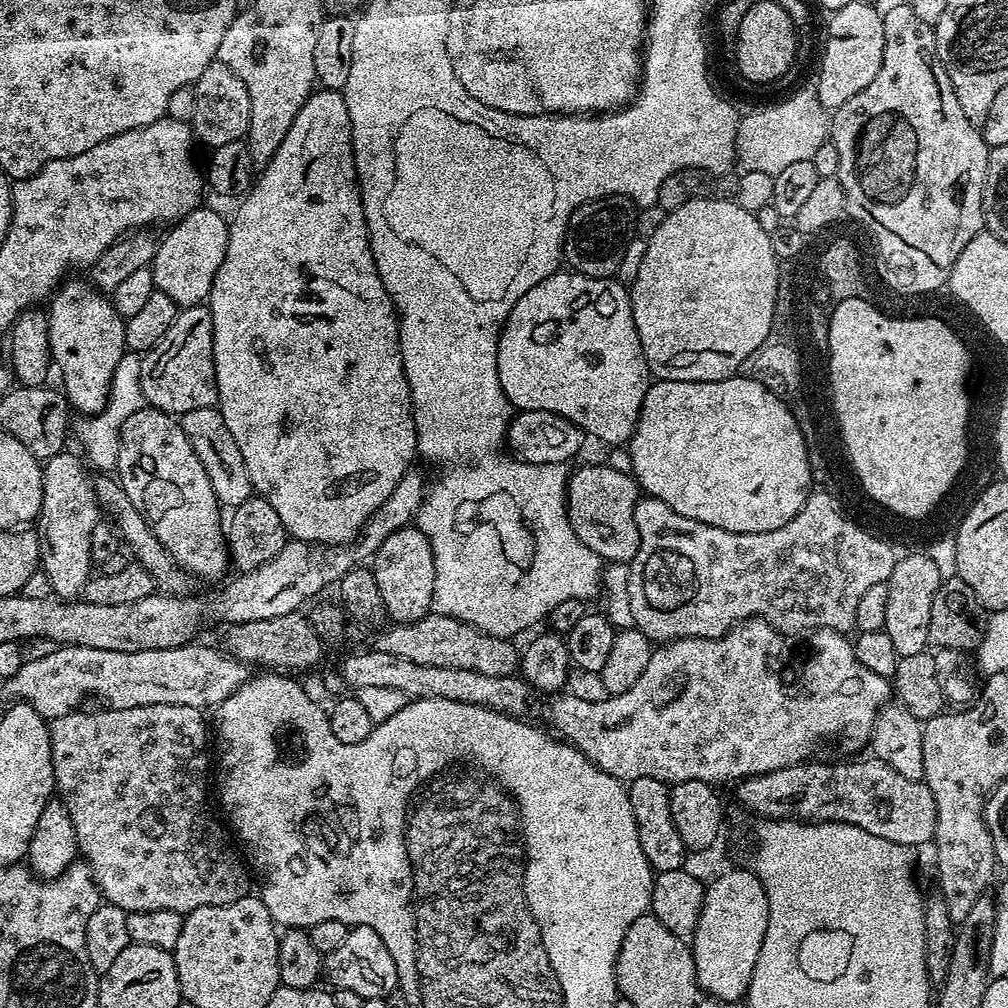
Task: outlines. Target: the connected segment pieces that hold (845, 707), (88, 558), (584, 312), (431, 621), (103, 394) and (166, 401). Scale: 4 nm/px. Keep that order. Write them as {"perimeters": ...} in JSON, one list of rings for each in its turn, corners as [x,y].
{"perimeters":[[[[753,618],[751,620],[740,620],[729,628],[724,636],[714,638],[686,638],[685,640],[669,640],[661,643],[653,651],[650,662],[646,665],[646,670],[642,671],[642,676],[638,682],[631,686],[630,690],[620,695],[613,695],[607,701],[606,708],[612,711],[612,728],[604,728],[604,709],[605,705],[585,704],[581,698],[576,698],[569,694],[556,694],[544,704],[544,716],[557,728],[559,735],[569,744],[573,744],[579,752],[588,760],[593,760],[598,767],[606,774],[625,782],[631,782],[638,778],[658,778],[667,782],[669,785],[687,780],[697,780],[706,782],[713,786],[720,784],[735,785],[737,782],[750,778],[751,776],[761,776],[770,774],[774,770],[789,768],[795,764],[805,763],[827,740],[840,740],[840,744],[848,754],[856,754],[860,747],[869,743],[872,727],[875,724],[876,716],[881,708],[889,703],[890,700],[890,680],[882,674],[874,674],[874,670],[866,670],[862,662],[852,649],[853,641],[847,640],[845,633],[840,630],[821,628],[813,631],[812,652],[795,652],[787,644],[785,633],[780,632],[763,618]]],[[[71,450],[59,452],[47,460],[43,469],[40,520],[44,522],[42,544],[45,550],[42,571],[50,578],[53,593],[65,602],[72,602],[83,593],[86,582],[94,572],[92,539],[94,526],[101,523],[102,509],[96,500],[93,477],[88,477],[89,469],[80,456],[76,457]]],[[[558,270],[552,276],[540,280],[510,310],[508,321],[500,330],[498,341],[498,378],[502,382],[504,399],[513,409],[521,412],[530,410],[550,410],[556,414],[562,414],[570,422],[574,422],[589,437],[601,440],[604,444],[616,444],[612,446],[624,446],[632,438],[632,431],[636,428],[636,419],[640,413],[642,402],[646,398],[646,390],[650,383],[648,363],[642,354],[642,342],[638,338],[638,330],[634,326],[634,314],[632,313],[632,297],[625,285],[612,278],[603,276],[584,276],[581,272],[571,270]]],[[[429,614],[409,624],[393,623],[375,633],[375,651],[410,658],[418,666],[446,666],[458,670],[474,670],[491,676],[514,676],[522,664],[522,652],[511,639],[491,636],[458,618]]],[[[68,278],[57,287],[47,305],[48,338],[51,359],[55,367],[60,367],[60,380],[64,383],[63,395],[68,397],[69,405],[85,416],[94,415],[108,406],[111,394],[111,382],[119,360],[126,353],[124,346],[124,321],[111,299],[105,293],[97,290],[87,279],[72,280]]],[[[203,307],[179,309],[170,330],[166,330],[164,337],[149,352],[143,353],[141,386],[145,405],[169,414],[211,408],[217,403],[212,318]]]]}

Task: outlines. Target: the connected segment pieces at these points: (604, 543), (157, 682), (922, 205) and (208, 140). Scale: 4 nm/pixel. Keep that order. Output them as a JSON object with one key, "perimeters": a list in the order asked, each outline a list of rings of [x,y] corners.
{"perimeters":[[[[607,463],[604,464],[588,464],[585,468],[578,469],[577,472],[575,469],[569,475],[568,517],[572,522],[572,529],[578,534],[578,538],[583,544],[590,546],[590,550],[594,550],[594,554],[598,554],[601,561],[613,560],[614,563],[624,566],[636,557],[636,551],[640,545],[638,526],[634,522],[638,485],[627,471],[613,468]]],[[[200,643],[137,652],[94,650],[77,644],[57,646],[46,658],[25,660],[18,674],[3,681],[2,688],[13,701],[29,704],[49,722],[81,711],[87,700],[97,700],[97,705],[106,708],[169,704],[215,710],[246,683],[250,668],[221,649],[220,653]]],[[[906,2],[906,4],[896,4],[889,12],[883,13],[884,18],[884,53],[882,54],[882,66],[878,70],[878,74],[874,78],[874,82],[870,82],[870,86],[866,86],[866,90],[862,90],[858,94],[854,94],[854,98],[850,98],[850,102],[846,102],[842,107],[835,109],[834,115],[830,120],[830,139],[834,146],[838,148],[838,166],[840,167],[838,179],[841,190],[846,194],[844,207],[847,215],[853,216],[862,227],[868,228],[867,231],[871,235],[878,235],[880,246],[883,249],[884,256],[887,257],[889,267],[893,268],[891,276],[896,287],[902,287],[910,290],[910,294],[914,298],[920,298],[923,292],[936,292],[941,287],[942,289],[947,285],[948,276],[952,273],[954,262],[958,262],[958,254],[962,254],[962,250],[966,250],[966,242],[970,242],[970,238],[974,238],[978,233],[985,231],[984,226],[984,183],[986,182],[986,174],[988,173],[988,153],[990,151],[988,143],[984,141],[983,131],[977,125],[970,122],[970,118],[966,118],[966,114],[962,114],[962,106],[958,102],[958,94],[954,94],[954,86],[950,82],[950,78],[946,74],[946,70],[942,66],[942,62],[938,58],[938,50],[936,49],[936,34],[933,25],[929,23],[925,17],[916,15],[913,5]]],[[[218,58],[213,60],[210,66],[206,66],[206,70],[202,70],[195,82],[194,118],[190,123],[195,139],[199,143],[201,140],[202,143],[208,144],[209,149],[226,146],[226,142],[244,140],[247,137],[250,126],[250,90],[246,90],[246,82],[242,82],[242,78],[238,78],[238,74],[234,74],[234,70],[230,70],[230,66],[226,66]]]]}

